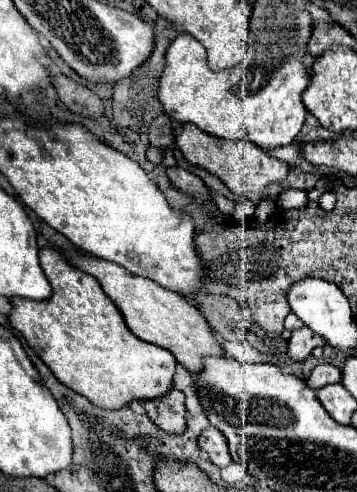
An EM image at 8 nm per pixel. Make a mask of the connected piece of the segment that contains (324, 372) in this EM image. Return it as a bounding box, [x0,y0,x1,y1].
[307,364,341,390]

